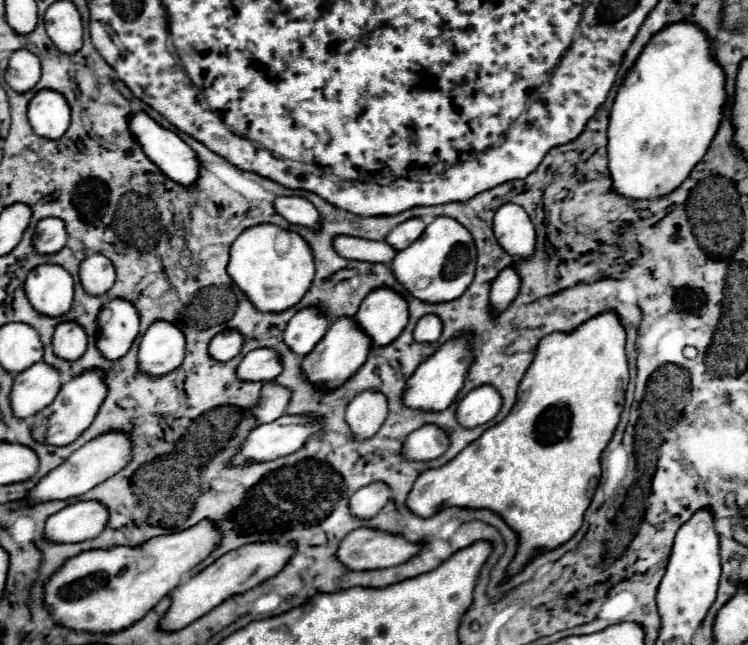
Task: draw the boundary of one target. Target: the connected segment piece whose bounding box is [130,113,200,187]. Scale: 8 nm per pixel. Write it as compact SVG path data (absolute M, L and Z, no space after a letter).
M134 113L130 119L130 127L132 127L132 133L136 135L138 143L144 147L144 153L148 155L148 159L152 159L152 163L156 163L166 177L170 177L172 181L176 181L182 187L196 185L198 175L200 175L200 161L198 161L196 153L190 149L190 145L186 145L176 133L160 127L146 113Z

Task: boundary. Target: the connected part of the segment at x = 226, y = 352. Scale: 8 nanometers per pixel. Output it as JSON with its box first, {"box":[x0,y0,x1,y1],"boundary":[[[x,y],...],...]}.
{"box":[208,331,242,361],"boundary":[[[222,331],[218,333],[210,345],[208,345],[208,355],[214,359],[214,361],[230,361],[232,357],[236,357],[240,353],[240,347],[242,347],[242,339],[240,339],[240,333],[238,331]]]}

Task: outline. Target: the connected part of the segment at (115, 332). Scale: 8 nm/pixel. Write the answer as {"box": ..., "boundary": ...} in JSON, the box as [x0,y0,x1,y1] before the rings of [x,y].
{"box":[98,299,140,361],"boundary":[[[124,299],[108,301],[98,315],[98,351],[110,361],[124,357],[138,337],[138,323],[140,317],[132,303],[124,303]]]}

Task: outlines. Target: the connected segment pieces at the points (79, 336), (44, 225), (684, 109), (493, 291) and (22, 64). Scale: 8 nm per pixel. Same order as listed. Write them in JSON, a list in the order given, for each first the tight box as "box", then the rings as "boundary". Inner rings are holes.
[{"box":[52,323,88,361],"boundary":[[[60,323],[52,337],[54,355],[66,361],[76,361],[84,355],[88,343],[88,335],[76,323]]]},{"box":[32,219,68,255],"boundary":[[[42,219],[36,225],[32,247],[40,255],[52,255],[52,253],[58,253],[66,245],[66,241],[68,241],[68,235],[60,219]]]},{"box":[606,23,724,201],"boundary":[[[672,23],[664,31],[656,33],[634,63],[632,71],[625,76],[610,111],[606,149],[612,191],[632,201],[660,199],[676,191],[708,151],[716,127],[720,125],[724,103],[724,71],[720,71],[704,31],[694,23]]]},{"box":[490,267,520,317],"boundary":[[[512,267],[504,269],[490,287],[490,313],[492,317],[500,315],[516,297],[516,291],[520,289],[520,277]]]},{"box":[4,49,40,93],"boundary":[[[24,49],[14,51],[4,77],[6,77],[6,83],[14,91],[26,93],[40,79],[40,59],[36,59],[36,55],[32,55],[30,51],[24,51]]]}]

